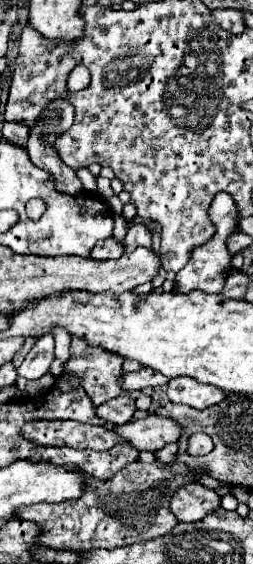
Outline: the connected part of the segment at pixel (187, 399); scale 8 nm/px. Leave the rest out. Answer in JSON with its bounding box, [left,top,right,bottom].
[167,379,225,409]

